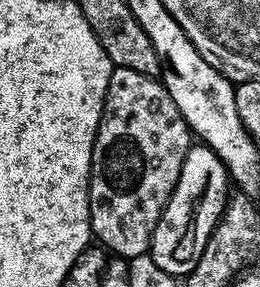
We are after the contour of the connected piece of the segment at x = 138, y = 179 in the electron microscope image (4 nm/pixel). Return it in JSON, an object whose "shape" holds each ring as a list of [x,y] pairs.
{"shape":[[[113,68],[106,87],[104,110],[94,139],[88,176],[92,236],[109,254],[131,259],[145,256],[151,250],[154,227],[178,183],[178,175],[182,175],[186,151],[193,144],[193,134],[182,119],[174,99],[170,99],[163,80],[138,75],[138,71]]]}

